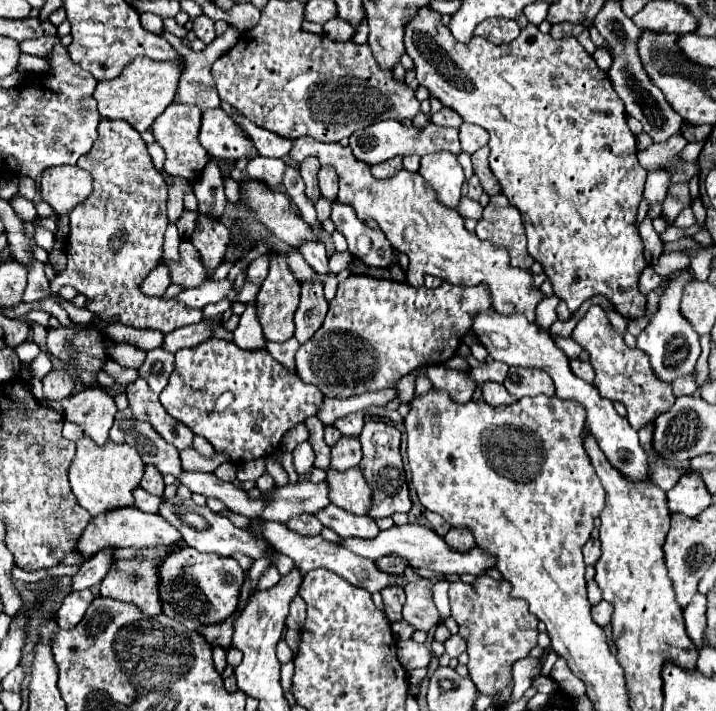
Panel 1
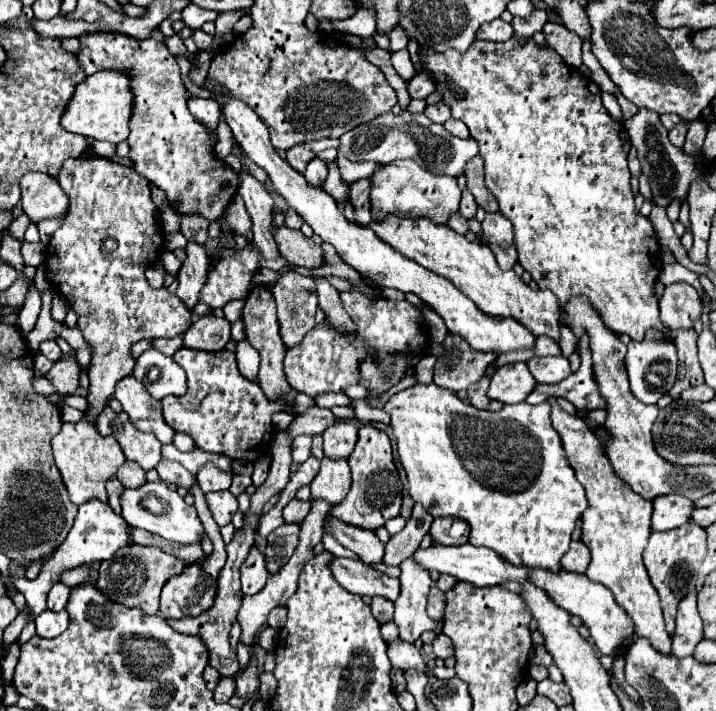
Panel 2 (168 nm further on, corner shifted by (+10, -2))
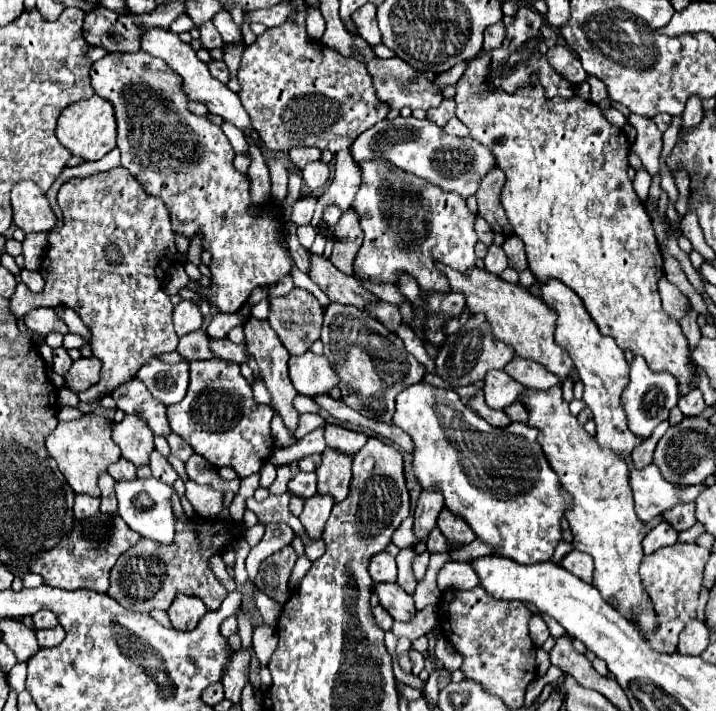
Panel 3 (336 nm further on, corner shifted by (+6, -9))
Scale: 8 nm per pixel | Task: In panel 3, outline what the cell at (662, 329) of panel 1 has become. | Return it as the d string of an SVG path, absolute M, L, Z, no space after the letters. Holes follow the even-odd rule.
M636 356L630 364L630 384L624 390L624 406L628 410L628 422L632 426L634 434L640 434L642 438L650 438L652 430L668 418L670 408L676 406L678 402L678 380L662 370L662 372L654 372L650 370L650 366L646 364L646 360L642 356Z

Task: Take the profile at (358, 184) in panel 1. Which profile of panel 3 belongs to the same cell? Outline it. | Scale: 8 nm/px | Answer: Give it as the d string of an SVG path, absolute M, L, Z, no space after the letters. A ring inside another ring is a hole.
M436 262L436 270L440 270L440 274L448 278L448 284L452 290L462 292L466 296L466 306L472 314L480 312L486 316L486 324L490 326L494 338L512 346L516 356L540 362L550 372L560 376L560 380L564 380L566 374L570 374L572 362L568 360L568 354L564 352L564 348L558 346L556 340L552 338L556 310L552 310L542 298L530 294L526 288L522 290L520 284L504 282L498 274L492 274L486 268L480 270L478 266L474 266L464 274L458 270L450 270L450 266L442 262Z

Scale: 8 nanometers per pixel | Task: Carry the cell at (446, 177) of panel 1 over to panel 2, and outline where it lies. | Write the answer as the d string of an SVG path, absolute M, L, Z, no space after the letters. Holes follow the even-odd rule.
M452 215L452 217L450 217L450 221L448 221L448 227L450 227L450 229L454 229L454 231L458 231L460 235L466 235L466 233L470 231L468 221L466 221L462 215Z

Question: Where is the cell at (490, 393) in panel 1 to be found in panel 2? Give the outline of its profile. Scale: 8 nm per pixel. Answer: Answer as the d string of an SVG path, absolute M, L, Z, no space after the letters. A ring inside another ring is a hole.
M482 377L478 383L472 383L472 387L468 387L468 401L470 401L474 407L478 407L478 409L500 411L500 409L502 409L502 403L498 403L498 401L490 401L490 399L486 397L488 383L490 383L488 377Z

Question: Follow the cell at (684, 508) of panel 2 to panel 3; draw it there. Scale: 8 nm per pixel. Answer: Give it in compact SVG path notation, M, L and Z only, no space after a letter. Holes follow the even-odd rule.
M660 520L658 526L654 526L654 530L650 530L642 542L644 552L652 554L654 550L658 550L660 546L670 546L672 542L678 540L678 532L672 528L672 524L668 520Z

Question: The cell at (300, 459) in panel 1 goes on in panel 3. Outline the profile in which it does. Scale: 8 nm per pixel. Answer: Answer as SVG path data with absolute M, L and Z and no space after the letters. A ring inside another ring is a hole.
M314 430L310 432L308 436L304 436L302 440L298 440L292 448L284 448L284 450L274 450L272 452L272 462L276 466L282 466L282 464L292 464L292 462L298 462L306 456L312 456L312 454L322 454L326 448L324 444L324 430Z

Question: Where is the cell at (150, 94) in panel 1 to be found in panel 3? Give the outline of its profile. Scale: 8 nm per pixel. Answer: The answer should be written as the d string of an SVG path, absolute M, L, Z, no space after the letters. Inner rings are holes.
M94 94L92 98L68 104L58 118L56 138L74 156L82 156L88 162L100 160L102 156L106 156L110 150L116 148L116 116L114 116L114 108L112 108L110 100Z

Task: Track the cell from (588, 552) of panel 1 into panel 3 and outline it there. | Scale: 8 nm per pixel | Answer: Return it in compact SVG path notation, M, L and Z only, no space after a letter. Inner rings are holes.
M572 550L568 552L562 560L560 560L560 566L570 570L572 574L576 574L578 578L584 578L584 582L592 582L592 570L594 570L594 562L588 554L584 552L578 552L578 550Z

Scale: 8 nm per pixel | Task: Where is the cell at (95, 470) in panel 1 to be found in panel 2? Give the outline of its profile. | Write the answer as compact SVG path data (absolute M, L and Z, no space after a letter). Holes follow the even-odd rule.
M80 419L78 423L62 423L62 429L56 437L52 437L52 451L56 459L56 467L62 473L62 481L70 493L72 503L82 505L90 499L106 501L106 481L116 475L116 469L126 461L118 441L108 435L102 437L88 419Z

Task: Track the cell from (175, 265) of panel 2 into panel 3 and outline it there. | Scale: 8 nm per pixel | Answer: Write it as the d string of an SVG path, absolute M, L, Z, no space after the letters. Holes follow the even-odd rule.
M142 50L136 54L110 52L102 60L92 64L90 80L96 94L102 94L102 98L110 98L116 110L122 166L130 170L130 174L144 186L148 194L158 196L166 204L174 232L180 232L188 238L202 234L204 250L212 252L212 262L208 266L212 272L210 286L202 288L199 282L190 280L188 288L196 291L210 306L216 306L220 312L238 312L256 286L272 286L290 272L292 264L286 256L286 244L278 242L278 234L284 232L278 204L266 204L268 208L262 208L258 216L248 214L250 182L232 166L236 154L226 134L208 118L198 118L188 112L188 96L184 92L182 78L178 78L176 72L162 58L154 58L150 54L144 54Z

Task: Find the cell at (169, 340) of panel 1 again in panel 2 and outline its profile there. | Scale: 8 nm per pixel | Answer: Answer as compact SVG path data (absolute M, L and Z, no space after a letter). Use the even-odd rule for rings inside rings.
M204 315L184 333L184 345L202 351L220 351L230 341L230 321Z

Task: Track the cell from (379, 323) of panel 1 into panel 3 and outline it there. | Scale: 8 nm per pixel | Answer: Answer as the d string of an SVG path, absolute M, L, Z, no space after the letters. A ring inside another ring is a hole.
M310 350L300 356L290 356L288 368L294 388L304 396L316 398L320 394L328 394L340 384L340 376L332 368L330 360L326 356L316 356Z

